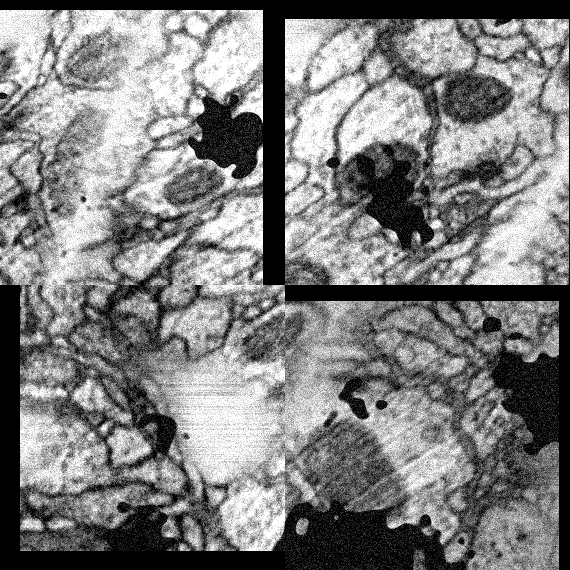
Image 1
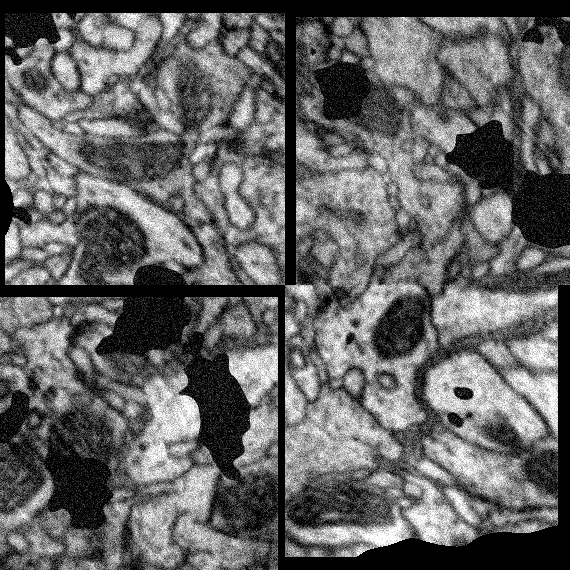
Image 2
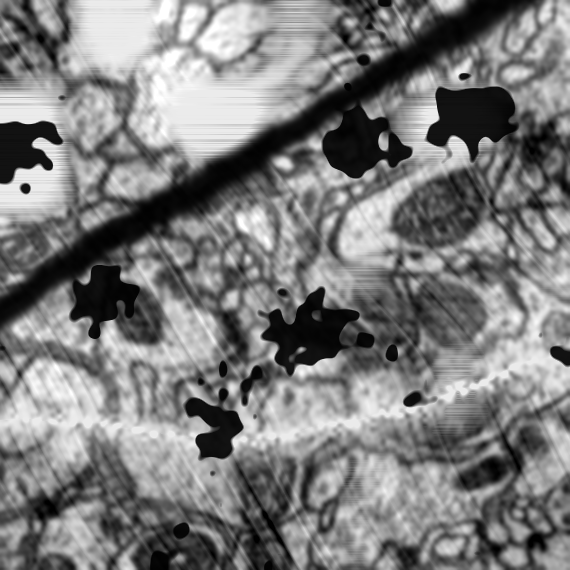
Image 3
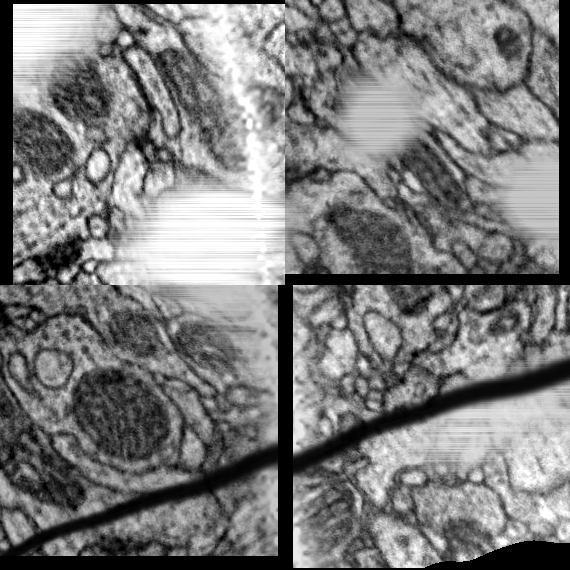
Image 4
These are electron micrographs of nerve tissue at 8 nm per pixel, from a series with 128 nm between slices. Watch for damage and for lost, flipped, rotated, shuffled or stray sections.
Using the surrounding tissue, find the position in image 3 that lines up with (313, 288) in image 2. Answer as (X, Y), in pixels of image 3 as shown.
(248, 291)

